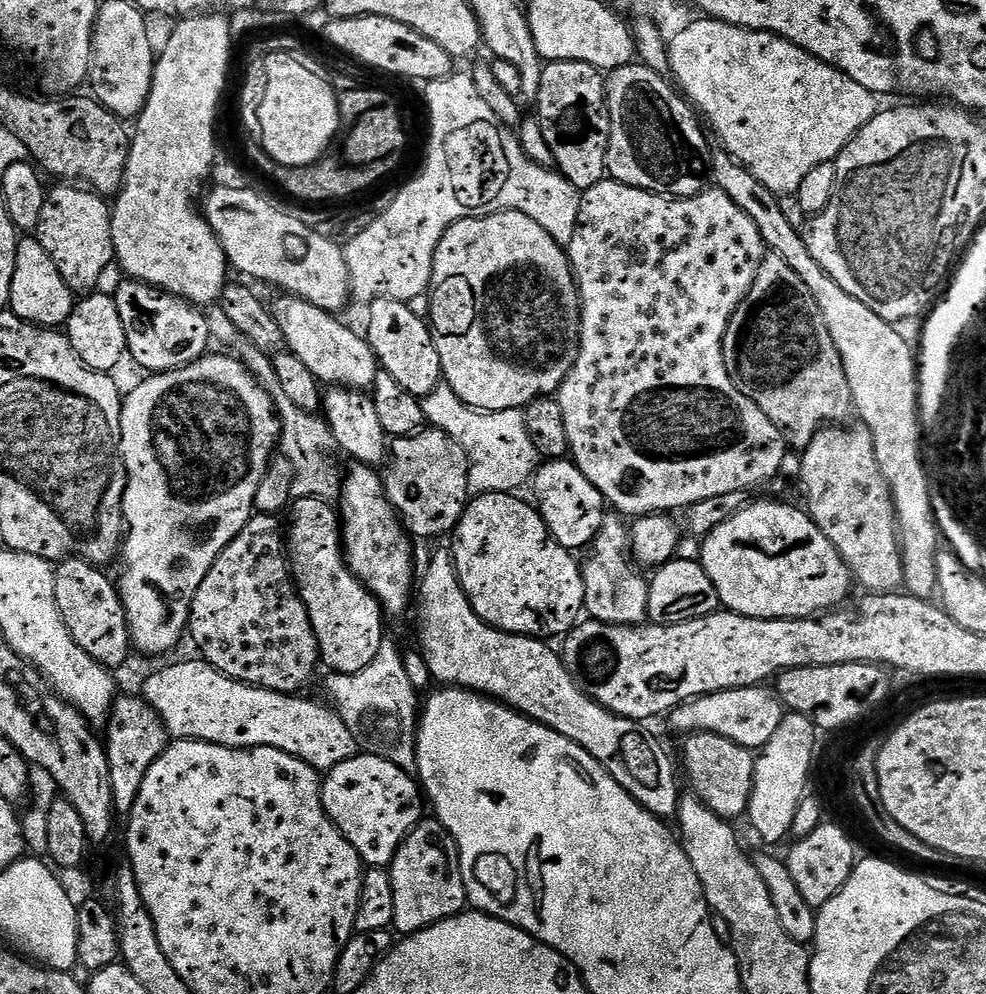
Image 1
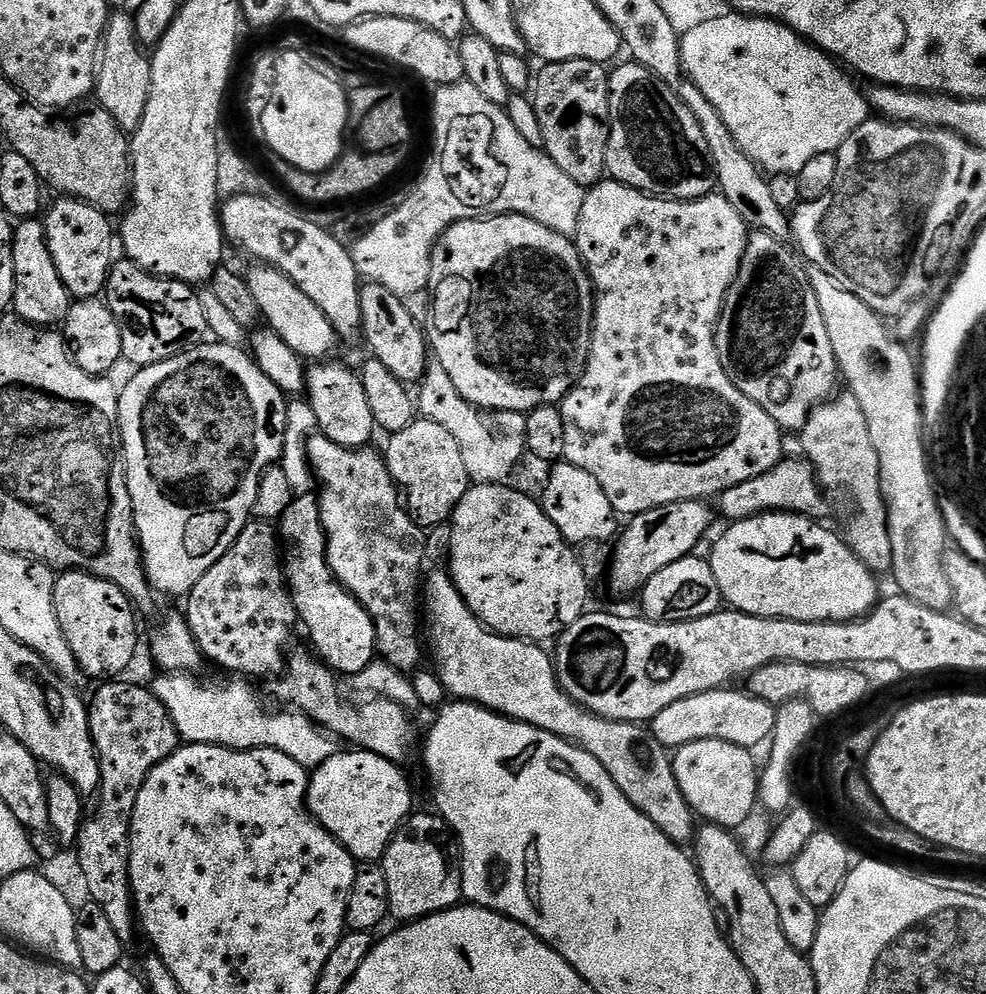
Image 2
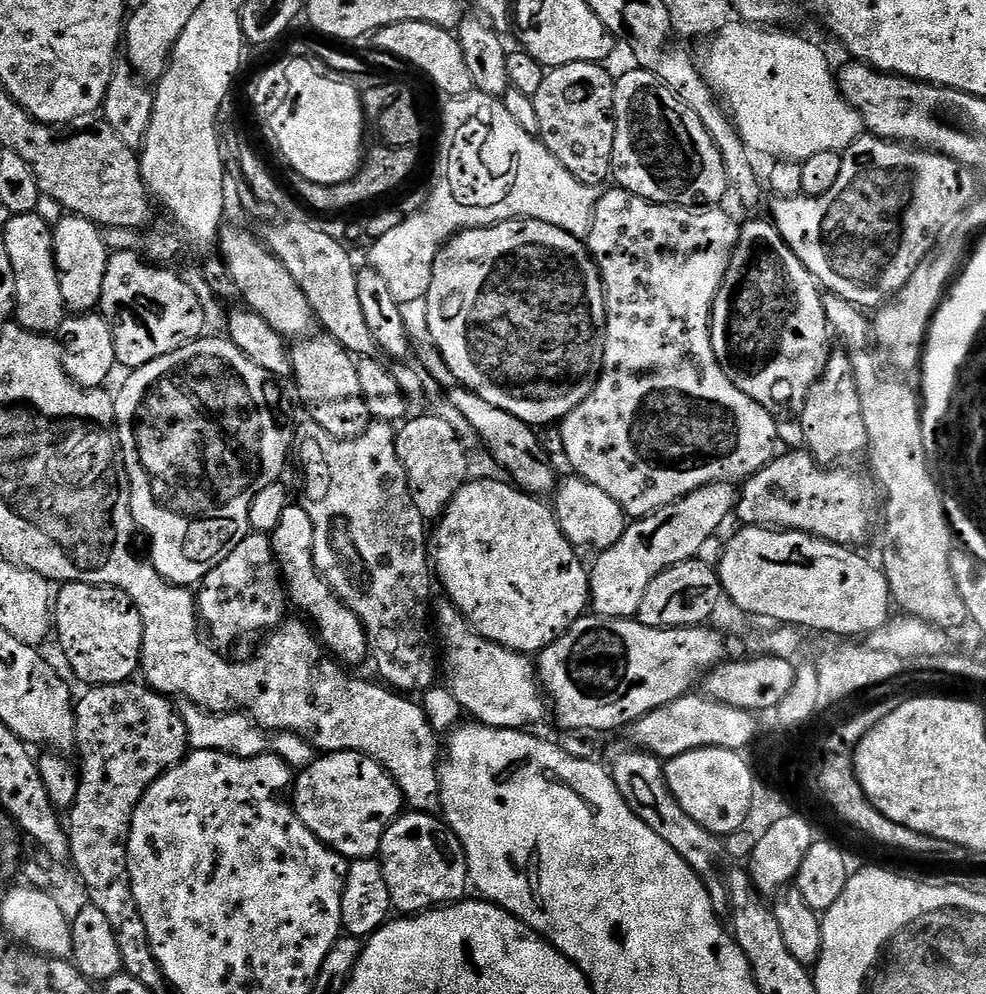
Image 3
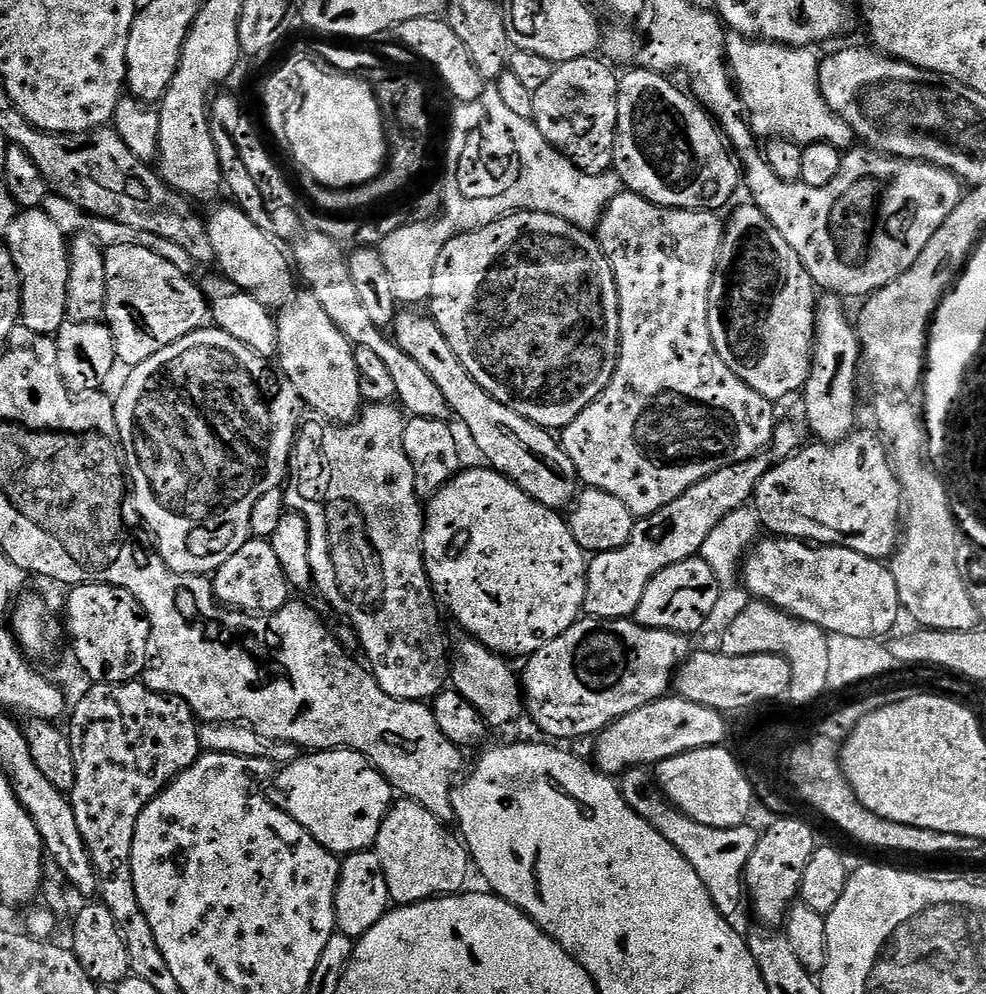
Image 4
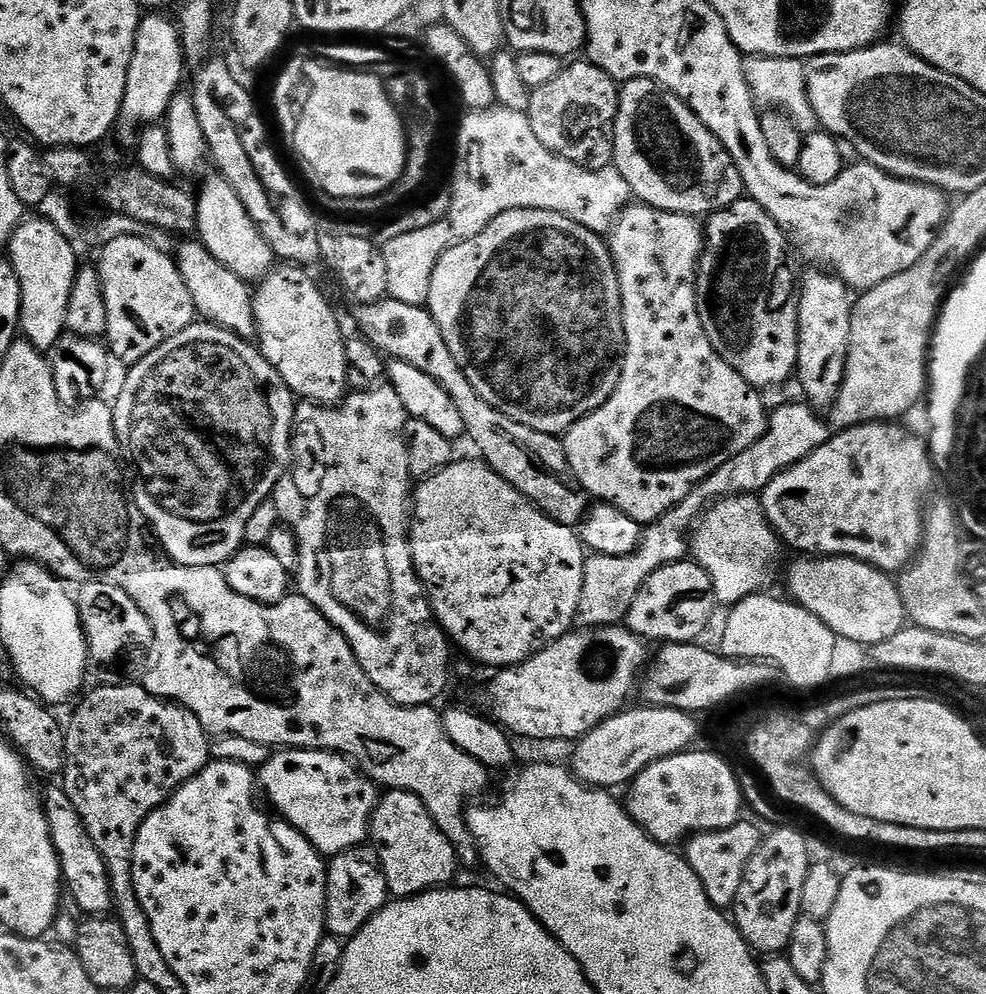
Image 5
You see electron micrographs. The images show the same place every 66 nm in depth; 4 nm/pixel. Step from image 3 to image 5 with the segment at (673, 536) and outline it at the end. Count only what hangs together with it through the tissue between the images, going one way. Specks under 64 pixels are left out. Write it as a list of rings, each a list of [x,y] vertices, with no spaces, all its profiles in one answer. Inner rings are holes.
[[[807,402],[784,404],[771,409],[764,435],[742,454],[730,458],[714,474],[710,474],[682,502],[678,502],[666,514],[662,514],[640,533],[640,547],[625,556],[589,555],[584,562],[582,598],[578,602],[576,619],[585,628],[605,628],[608,624],[619,625],[627,617],[638,590],[658,569],[675,564],[689,555],[689,533],[704,515],[706,509],[726,496],[759,494],[779,472],[793,468],[799,460],[806,458],[818,446],[830,439],[830,431],[819,420],[817,409]]]

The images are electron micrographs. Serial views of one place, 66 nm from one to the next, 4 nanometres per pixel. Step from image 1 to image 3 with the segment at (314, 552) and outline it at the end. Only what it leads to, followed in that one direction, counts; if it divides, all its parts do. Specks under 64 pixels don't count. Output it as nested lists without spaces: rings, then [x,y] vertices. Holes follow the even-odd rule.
[[[288,503],[286,511],[282,513],[282,519],[279,520],[278,526],[270,535],[272,549],[280,564],[280,574],[284,577],[284,587],[288,593],[288,599],[295,607],[297,604],[305,612],[303,615],[314,625],[321,645],[345,666],[360,664],[364,659],[367,661],[370,653],[368,651],[368,632],[364,629],[364,623],[336,597],[332,587],[327,584],[319,569],[316,568],[314,522],[311,521],[310,514],[304,509],[303,503]]]

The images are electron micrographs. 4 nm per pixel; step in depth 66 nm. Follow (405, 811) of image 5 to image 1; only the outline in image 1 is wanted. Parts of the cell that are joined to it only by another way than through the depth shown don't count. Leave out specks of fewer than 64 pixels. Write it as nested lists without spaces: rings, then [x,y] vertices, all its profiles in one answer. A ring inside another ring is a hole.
[[[435,818],[421,819],[401,842],[392,859],[390,875],[394,886],[392,928],[397,933],[421,932],[446,918],[459,916],[468,904],[456,840]]]

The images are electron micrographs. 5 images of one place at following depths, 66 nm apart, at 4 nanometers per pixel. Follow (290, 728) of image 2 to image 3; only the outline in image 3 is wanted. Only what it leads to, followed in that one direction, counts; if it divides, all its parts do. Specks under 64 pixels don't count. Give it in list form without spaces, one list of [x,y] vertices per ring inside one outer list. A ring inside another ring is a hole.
[[[183,701],[180,713],[187,728],[189,745],[195,751],[225,752],[231,756],[254,758],[255,756],[280,756],[294,770],[303,770],[317,759],[317,749],[293,732],[269,732],[247,712],[208,712],[192,701]]]

